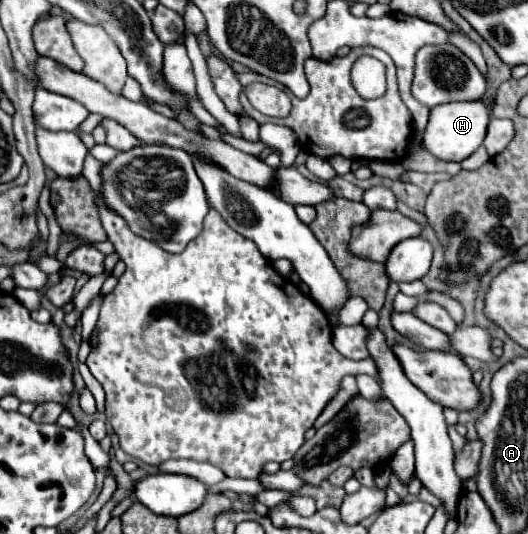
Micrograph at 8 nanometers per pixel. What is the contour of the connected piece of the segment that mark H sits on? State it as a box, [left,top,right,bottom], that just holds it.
[422,101,490,161]

